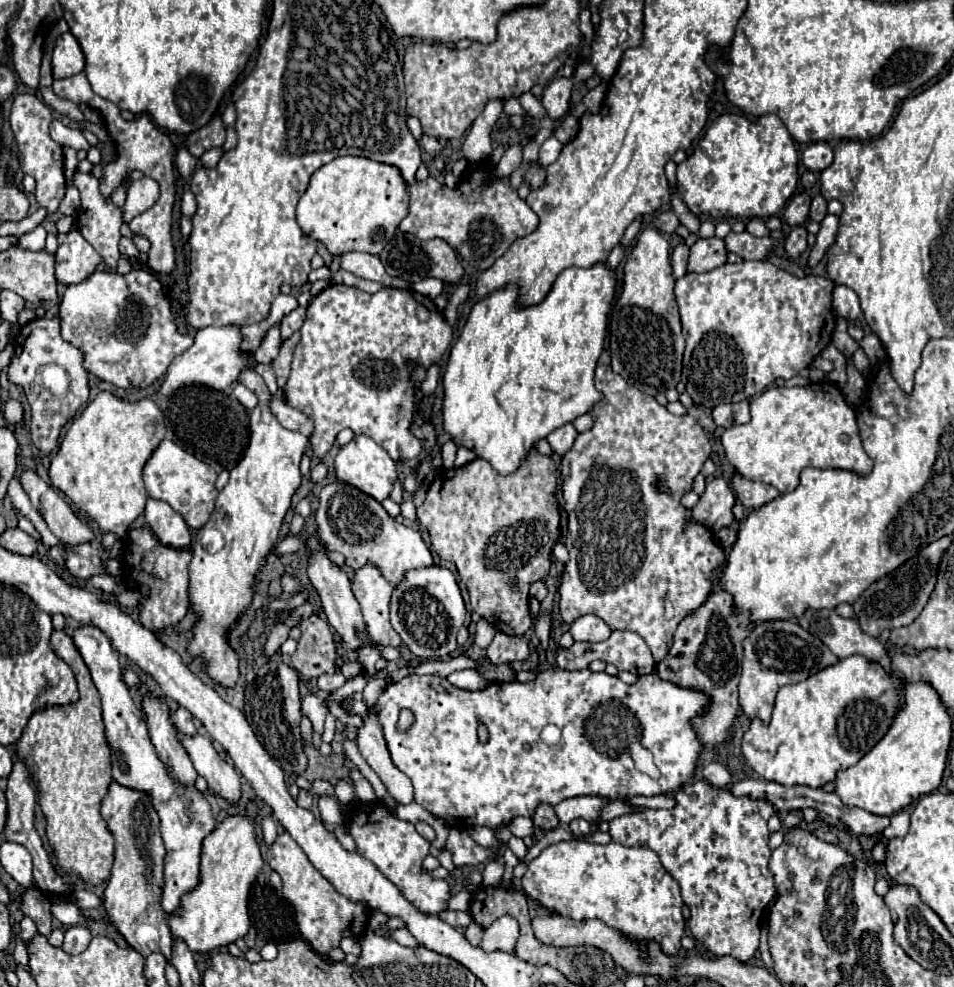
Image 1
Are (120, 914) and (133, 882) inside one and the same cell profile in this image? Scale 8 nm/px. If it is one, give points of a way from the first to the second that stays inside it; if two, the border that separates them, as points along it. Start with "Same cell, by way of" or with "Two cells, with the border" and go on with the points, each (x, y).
Same cell, by way of (123, 897)

